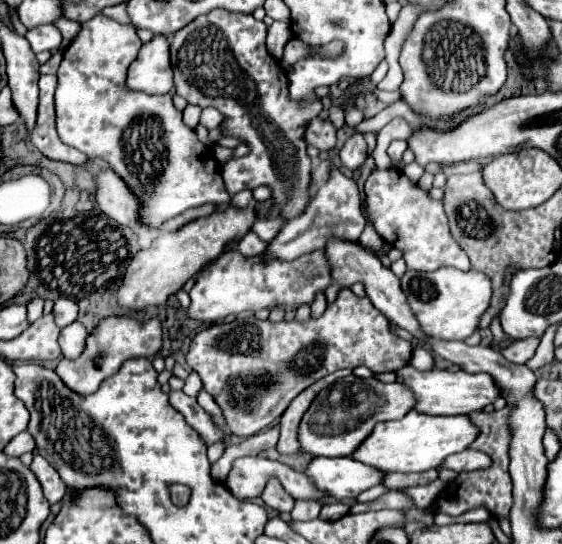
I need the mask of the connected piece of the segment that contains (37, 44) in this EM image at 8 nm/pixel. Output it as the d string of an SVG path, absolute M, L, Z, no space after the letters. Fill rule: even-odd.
M45 24L45 26L37 26L37 28L31 28L25 36L31 44L31 50L37 54L37 52L43 52L43 50L59 50L61 42L63 42L63 36L59 30L55 30L53 24Z

